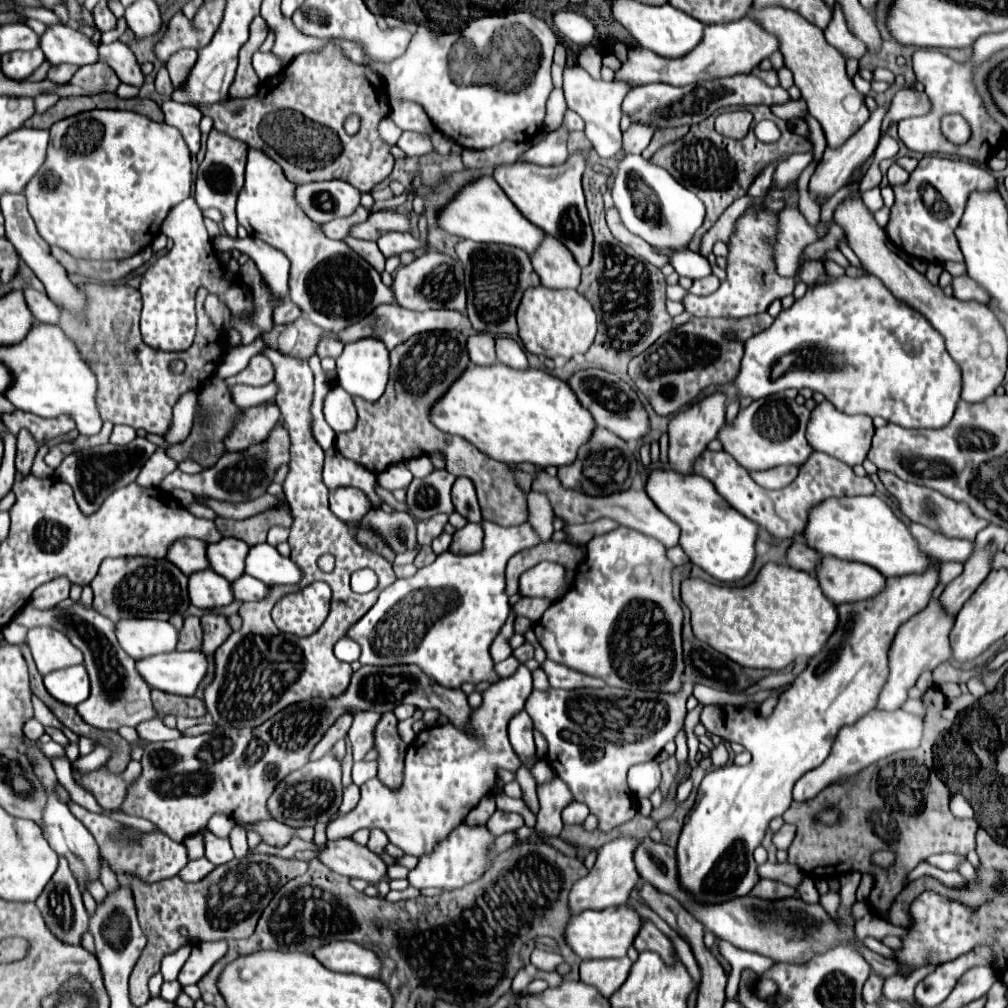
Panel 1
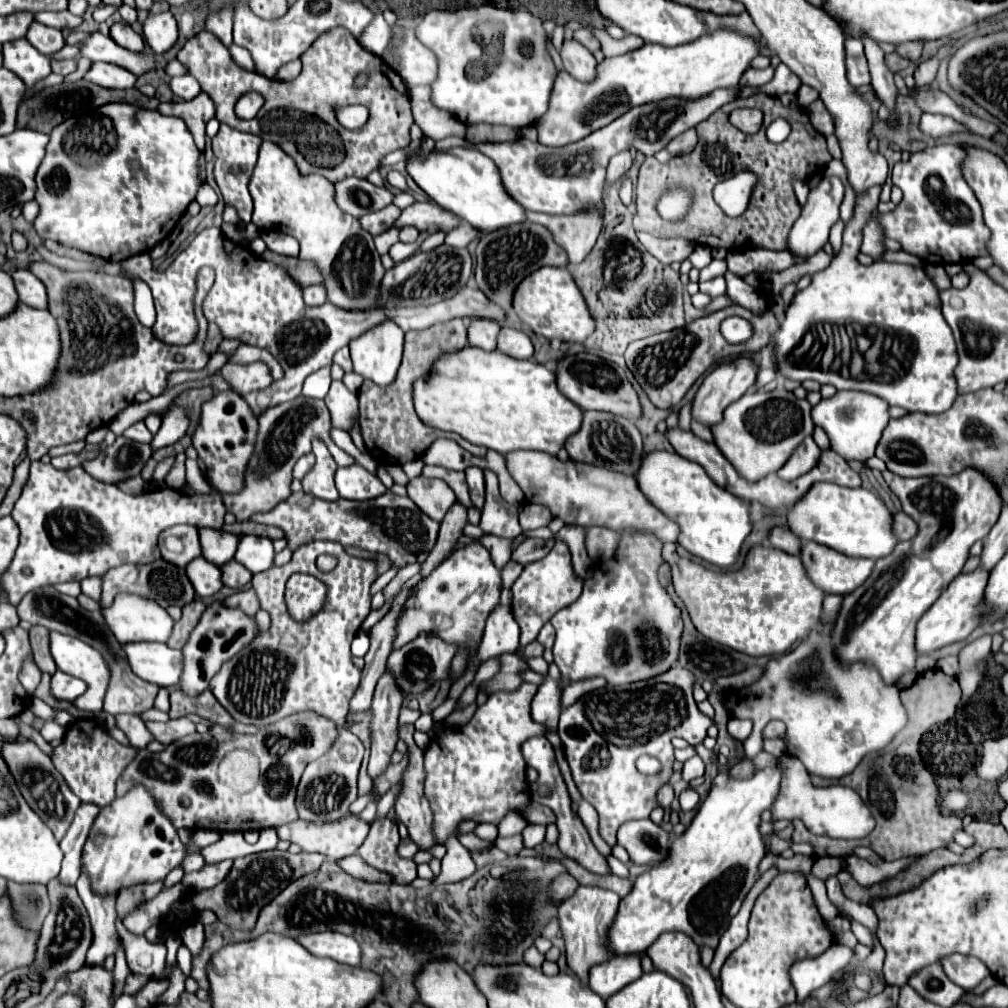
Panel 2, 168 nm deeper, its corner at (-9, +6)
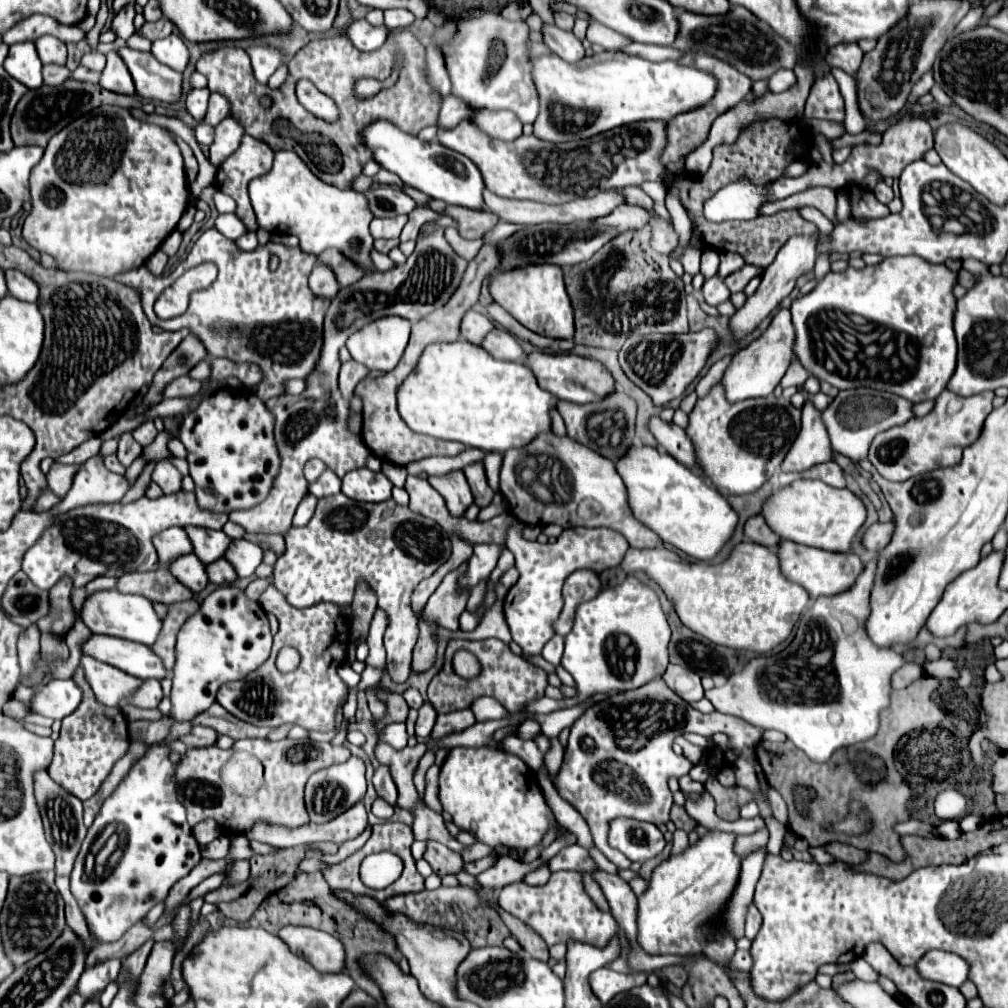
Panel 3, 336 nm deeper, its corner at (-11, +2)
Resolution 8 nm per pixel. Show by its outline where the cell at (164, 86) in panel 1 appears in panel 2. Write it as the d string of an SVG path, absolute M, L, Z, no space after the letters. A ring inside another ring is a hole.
M174 76L172 80L170 80L170 90L176 94L176 96L180 96L180 98L184 98L184 100L192 100L192 98L196 98L202 90L198 88L198 82L192 78L192 76Z

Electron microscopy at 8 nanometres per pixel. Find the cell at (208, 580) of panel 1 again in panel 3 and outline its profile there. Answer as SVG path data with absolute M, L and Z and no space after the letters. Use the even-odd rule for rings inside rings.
M182 554L182 556L174 558L168 564L168 570L172 572L174 578L178 578L178 582L182 582L192 592L200 592L208 584L206 568L196 558L196 554Z

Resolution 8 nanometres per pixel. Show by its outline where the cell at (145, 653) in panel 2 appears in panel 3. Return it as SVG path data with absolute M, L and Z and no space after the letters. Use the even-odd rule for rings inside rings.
M90 634L90 638L84 644L80 644L80 650L84 656L92 656L142 680L166 678L166 670L160 658L156 658L156 654L152 654L148 646L138 642L106 634Z

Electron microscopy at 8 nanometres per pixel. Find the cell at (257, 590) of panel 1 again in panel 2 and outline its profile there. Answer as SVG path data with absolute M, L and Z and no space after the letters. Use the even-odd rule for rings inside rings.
M232 562L230 566L222 566L222 574L224 574L224 586L234 590L244 590L252 582L252 572L238 562Z

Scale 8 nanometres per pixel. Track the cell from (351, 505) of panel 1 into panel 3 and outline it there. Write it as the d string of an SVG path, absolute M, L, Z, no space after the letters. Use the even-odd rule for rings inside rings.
M358 468L342 478L342 492L358 502L386 502L392 496L392 482L382 472Z

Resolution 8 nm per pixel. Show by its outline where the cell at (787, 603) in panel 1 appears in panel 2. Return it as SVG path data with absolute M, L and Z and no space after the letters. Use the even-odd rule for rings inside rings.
M666 544L666 546L664 546L664 560L672 566L674 590L676 590L676 594L684 600L684 604L686 604L686 608L688 608L688 614L690 614L690 618L692 618L692 622L694 622L694 626L700 630L700 634L704 634L706 638L710 638L710 640L714 640L714 642L718 642L718 644L730 646L732 650L738 650L738 652L748 654L748 656L780 656L780 654L788 652L790 646L792 646L794 642L800 642L800 640L808 638L808 634L810 634L812 630L816 630L816 628L820 628L820 626L822 626L822 630L826 630L824 624L820 622L820 616L822 616L822 602L824 602L824 598L826 598L826 592L822 592L818 586L814 586L814 584L810 582L806 570L804 570L804 564L800 562L798 556L790 556L790 554L780 552L780 550L776 550L776 548L756 546L756 548L752 548L752 550L748 552L742 570L738 570L738 572L720 572L720 574L718 574L718 572L712 572L712 570L706 570L706 568L700 566L700 564L690 562L690 560L686 560L686 558L680 558L680 556L674 552L674 544Z

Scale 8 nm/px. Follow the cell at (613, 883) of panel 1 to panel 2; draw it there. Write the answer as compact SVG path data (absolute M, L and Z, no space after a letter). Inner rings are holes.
M580 886L568 900L562 902L558 910L558 920L560 920L560 930L566 940L566 958L568 966L574 970L574 974L580 978L582 984L588 982L588 970L592 964L604 962L612 954L608 950L602 950L598 946L598 938L606 934L606 926L614 920L614 914L618 912L620 896L612 890L600 888L600 886Z

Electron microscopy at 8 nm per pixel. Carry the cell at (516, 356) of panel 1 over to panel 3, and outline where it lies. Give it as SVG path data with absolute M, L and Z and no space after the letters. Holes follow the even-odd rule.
M492 328L486 336L484 336L484 340L482 340L482 344L480 344L490 356L494 356L494 358L498 358L498 360L520 360L522 358L522 348L520 348L520 344L518 344L518 340L510 334L510 332L506 332L506 330L500 330L500 328Z

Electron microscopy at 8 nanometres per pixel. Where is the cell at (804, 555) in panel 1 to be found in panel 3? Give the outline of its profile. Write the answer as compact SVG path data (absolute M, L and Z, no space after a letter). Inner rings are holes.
M760 514L750 516L746 520L746 524L744 524L744 536L748 536L752 542L762 544L762 546L766 546L766 548L770 548L774 552L776 552L778 542L780 542L780 538L768 528L768 524L764 522L764 518Z

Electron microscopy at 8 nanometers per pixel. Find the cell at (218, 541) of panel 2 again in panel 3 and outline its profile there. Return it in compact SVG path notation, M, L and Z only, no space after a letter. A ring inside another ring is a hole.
M184 526L184 530L192 542L192 552L204 564L210 564L222 558L224 550L232 542L224 532L218 532L218 530L200 530L198 526Z

